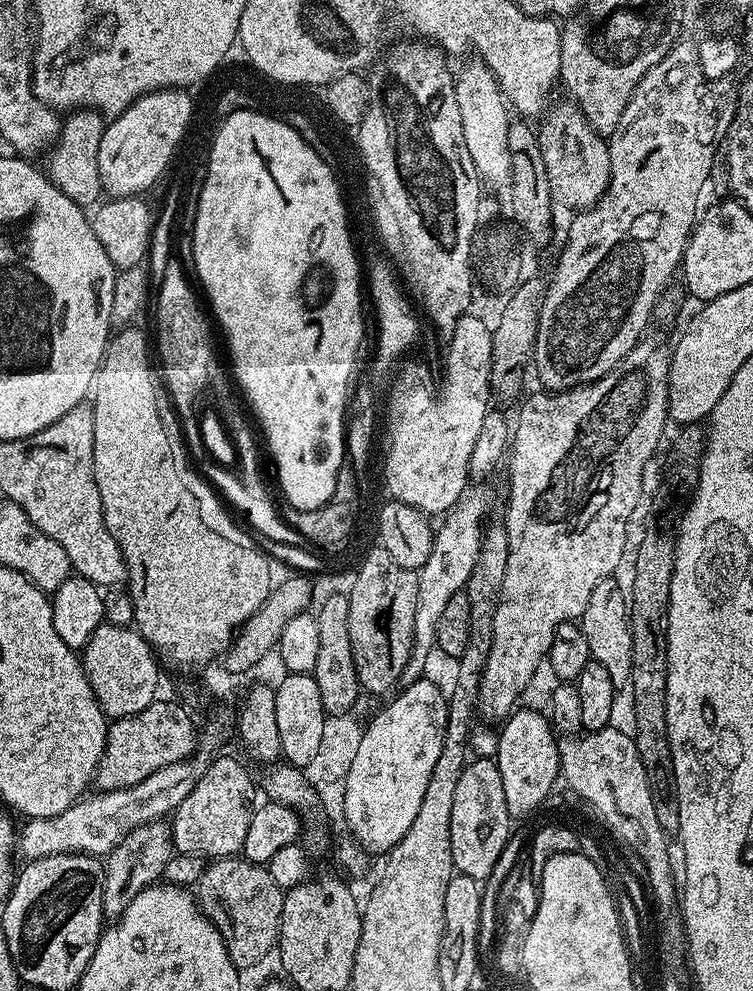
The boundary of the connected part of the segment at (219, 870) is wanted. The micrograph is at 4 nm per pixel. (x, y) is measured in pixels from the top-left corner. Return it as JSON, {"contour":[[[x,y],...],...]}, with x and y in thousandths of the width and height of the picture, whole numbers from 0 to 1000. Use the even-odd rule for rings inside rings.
{"contour":[[[323,866],[283,867],[258,896],[271,925],[282,929],[290,942],[295,942],[295,951],[300,951],[305,967],[320,979],[348,972],[356,960],[368,956],[377,901],[378,897],[372,896],[364,886],[359,886],[352,873],[335,872]]]}

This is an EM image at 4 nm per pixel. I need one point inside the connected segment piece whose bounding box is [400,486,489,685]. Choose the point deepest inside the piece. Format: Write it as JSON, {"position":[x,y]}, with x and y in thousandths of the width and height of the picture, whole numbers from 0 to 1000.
{"position":[606,546]}

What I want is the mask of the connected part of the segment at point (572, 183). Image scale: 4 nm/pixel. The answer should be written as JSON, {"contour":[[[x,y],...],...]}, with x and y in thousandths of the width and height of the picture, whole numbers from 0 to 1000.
{"contour":[[[764,104],[729,108],[714,125],[714,140],[733,201],[740,207],[760,210],[761,215],[788,210],[802,198],[810,184],[810,151],[798,137],[774,117]]]}

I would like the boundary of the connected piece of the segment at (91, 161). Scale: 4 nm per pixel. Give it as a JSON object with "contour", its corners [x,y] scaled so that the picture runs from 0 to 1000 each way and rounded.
{"contour":[[[101,111],[90,118],[93,118],[92,121],[86,120],[81,124],[80,136],[74,138],[62,154],[61,177],[77,188],[77,192],[82,192],[82,196],[88,196],[88,200],[93,200],[100,206],[118,208],[117,206],[124,205],[122,207],[126,207],[135,198],[130,176],[130,149],[135,143],[141,121],[127,111]]]}

